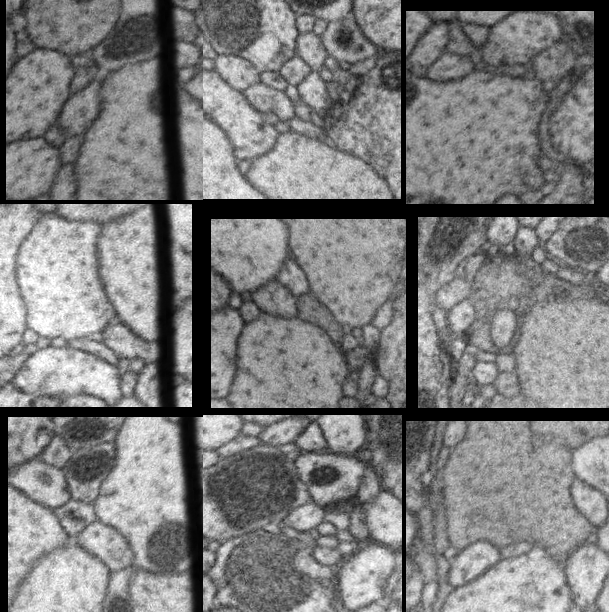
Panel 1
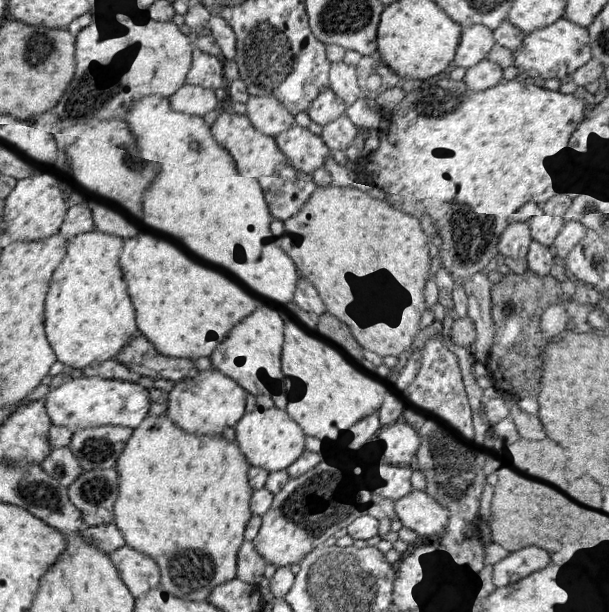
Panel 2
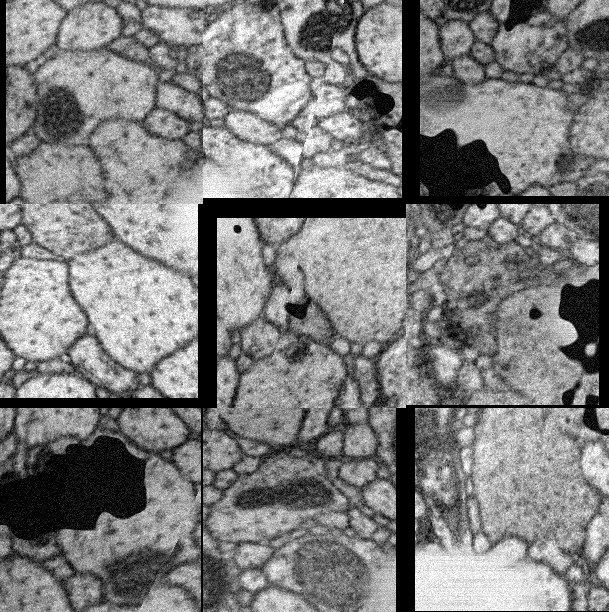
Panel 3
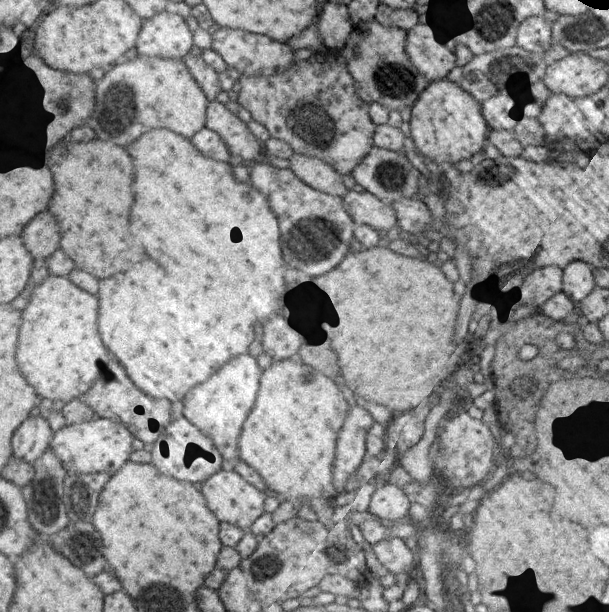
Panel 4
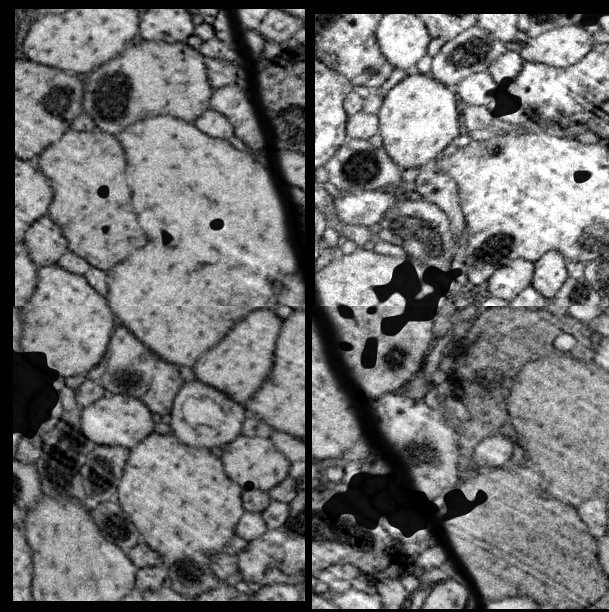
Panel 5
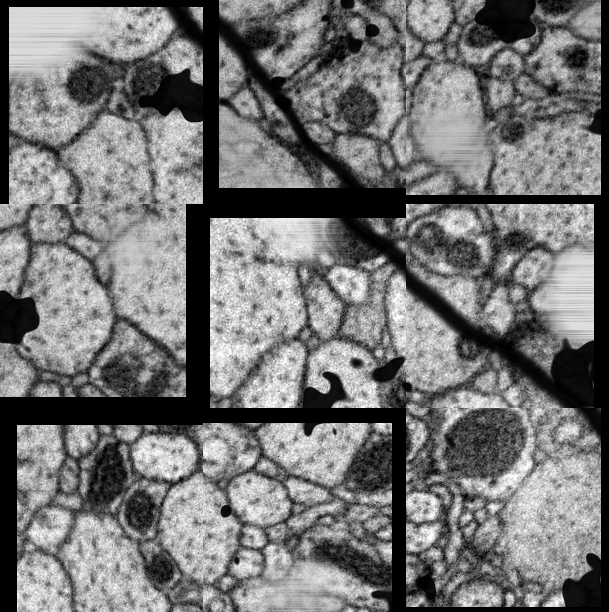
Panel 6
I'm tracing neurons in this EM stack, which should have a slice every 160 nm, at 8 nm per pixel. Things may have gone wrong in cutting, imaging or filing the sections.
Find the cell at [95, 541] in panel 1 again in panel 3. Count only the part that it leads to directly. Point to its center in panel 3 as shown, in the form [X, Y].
[87, 591]

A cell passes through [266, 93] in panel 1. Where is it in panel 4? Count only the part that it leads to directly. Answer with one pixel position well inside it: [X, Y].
[367, 210]

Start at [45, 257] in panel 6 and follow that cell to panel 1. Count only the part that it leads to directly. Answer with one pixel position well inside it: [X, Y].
[56, 280]

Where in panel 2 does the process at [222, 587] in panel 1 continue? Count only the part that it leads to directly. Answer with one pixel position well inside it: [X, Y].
[340, 591]

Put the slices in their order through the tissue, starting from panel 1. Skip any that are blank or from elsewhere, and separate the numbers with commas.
1, 2, 3, 4, 5, 6

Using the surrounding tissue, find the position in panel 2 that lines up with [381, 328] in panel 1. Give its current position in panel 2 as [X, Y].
[412, 353]

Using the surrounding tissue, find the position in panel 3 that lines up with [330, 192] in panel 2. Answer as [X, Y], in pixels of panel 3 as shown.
[312, 169]

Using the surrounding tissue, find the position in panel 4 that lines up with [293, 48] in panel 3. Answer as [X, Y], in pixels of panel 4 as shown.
[357, 96]

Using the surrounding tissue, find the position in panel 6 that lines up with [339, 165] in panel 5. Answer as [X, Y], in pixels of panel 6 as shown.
[397, 145]

